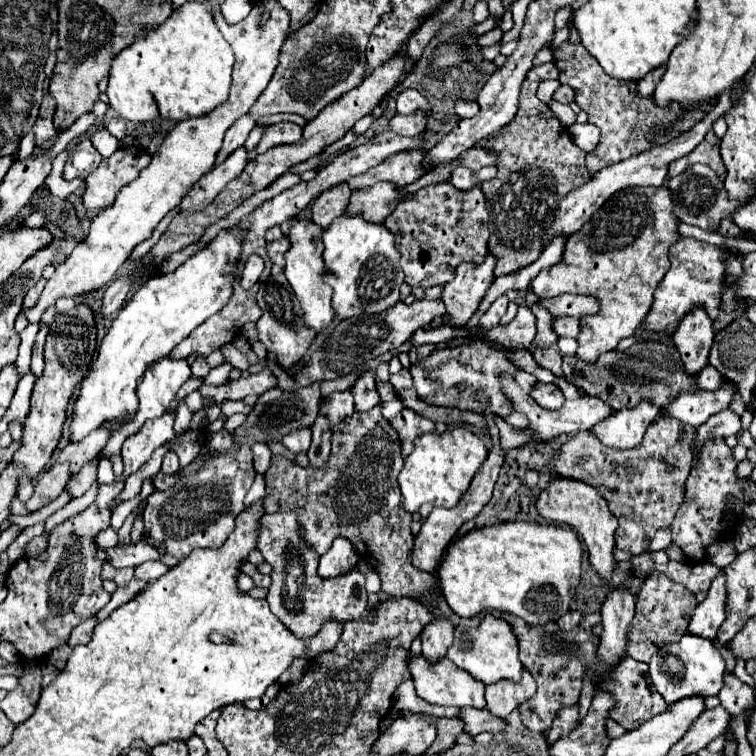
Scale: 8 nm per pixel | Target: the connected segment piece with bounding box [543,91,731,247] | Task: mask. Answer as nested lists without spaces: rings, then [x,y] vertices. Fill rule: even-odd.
[[[725,91],[721,93],[717,105],[711,109],[711,113],[707,113],[707,117],[703,121],[699,121],[699,125],[695,125],[691,131],[687,131],[685,135],[679,135],[675,139],[671,139],[665,145],[659,145],[647,153],[639,153],[635,157],[629,157],[627,161],[621,161],[619,165],[609,165],[607,169],[601,169],[599,173],[595,173],[585,185],[581,185],[579,189],[573,189],[571,193],[567,193],[567,197],[559,203],[557,211],[555,211],[555,221],[549,229],[549,235],[543,237],[543,247],[547,247],[555,237],[571,237],[573,233],[577,233],[577,229],[587,223],[591,219],[591,215],[595,213],[595,209],[599,209],[599,205],[603,205],[603,201],[607,201],[607,197],[611,197],[613,193],[617,193],[619,189],[627,189],[629,187],[661,187],[665,183],[667,177],[667,167],[671,161],[687,155],[689,151],[693,151],[703,137],[707,135],[707,131],[711,129],[713,121],[717,121],[721,115],[727,113],[731,105],[731,95]]]

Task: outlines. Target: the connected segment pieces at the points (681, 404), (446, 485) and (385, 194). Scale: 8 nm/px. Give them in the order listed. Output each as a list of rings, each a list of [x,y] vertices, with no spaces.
[[[731,383],[721,385],[715,391],[685,391],[679,393],[667,407],[663,407],[663,413],[691,427],[699,427],[711,415],[727,409],[729,401],[733,399],[733,393],[735,385]]]
[[[455,427],[445,433],[425,433],[413,441],[413,453],[405,459],[399,473],[399,489],[403,493],[403,505],[409,513],[415,513],[423,503],[451,509],[459,503],[461,495],[469,489],[469,483],[477,469],[487,459],[485,443],[471,431]]]
[[[373,185],[371,189],[353,191],[345,215],[363,215],[365,221],[383,223],[383,219],[395,209],[399,203],[399,189],[395,185]]]

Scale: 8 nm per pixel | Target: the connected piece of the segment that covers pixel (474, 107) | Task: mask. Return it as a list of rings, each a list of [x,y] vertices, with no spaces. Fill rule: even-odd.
[[[457,101],[455,103],[455,111],[457,111],[457,115],[461,119],[475,117],[479,113],[479,105],[477,105],[477,101]]]

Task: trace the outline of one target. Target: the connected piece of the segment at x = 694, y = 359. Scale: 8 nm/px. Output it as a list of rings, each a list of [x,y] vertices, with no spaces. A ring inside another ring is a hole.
[[[693,309],[673,333],[673,345],[681,353],[681,363],[687,375],[697,375],[709,357],[713,345],[713,321],[703,313],[703,309]]]

